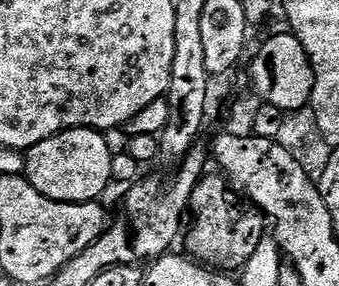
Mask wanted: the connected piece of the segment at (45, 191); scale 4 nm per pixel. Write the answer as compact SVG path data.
M66 130L62 134L52 136L40 144L31 146L25 151L25 171L24 177L40 192L45 198L51 198L57 202L92 202L101 199L102 193L106 190L106 185L111 185L110 169L114 154L110 146L106 143L107 135L97 130Z

